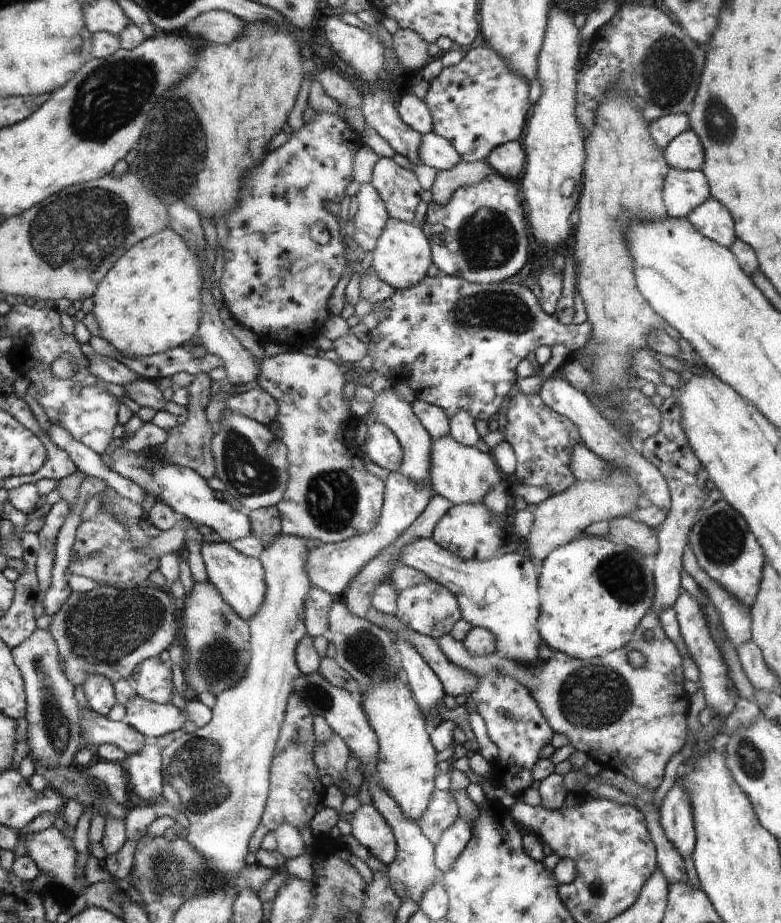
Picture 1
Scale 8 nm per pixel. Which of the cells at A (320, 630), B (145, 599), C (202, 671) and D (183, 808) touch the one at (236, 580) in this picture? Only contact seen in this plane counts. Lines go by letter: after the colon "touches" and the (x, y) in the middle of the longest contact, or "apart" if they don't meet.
A: apart
B: apart
C: touches (224, 599)
D: touches (265, 594)

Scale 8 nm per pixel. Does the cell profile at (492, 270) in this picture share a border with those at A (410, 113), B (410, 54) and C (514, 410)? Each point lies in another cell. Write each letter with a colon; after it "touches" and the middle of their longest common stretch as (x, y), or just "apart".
A: apart
B: apart
C: apart

